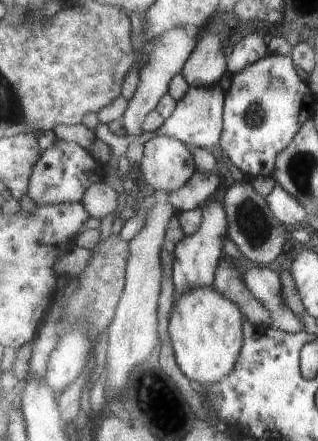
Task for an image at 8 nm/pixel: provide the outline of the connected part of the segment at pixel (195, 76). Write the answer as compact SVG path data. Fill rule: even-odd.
M209 27L182 73L190 87L218 87L222 78L230 74L229 59L224 54L222 38L208 29Z

